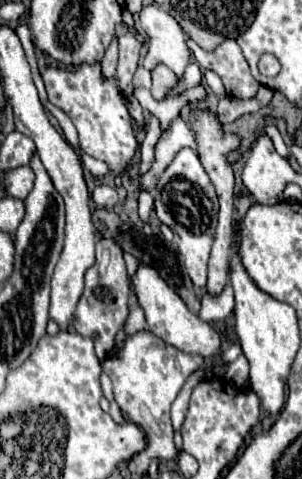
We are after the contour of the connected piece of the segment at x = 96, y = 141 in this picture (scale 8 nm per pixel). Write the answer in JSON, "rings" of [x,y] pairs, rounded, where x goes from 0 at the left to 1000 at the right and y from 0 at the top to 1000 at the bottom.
{"rings":[[[275,134],[248,146],[156,142],[142,150],[142,171],[156,184],[162,213],[202,225],[262,276],[262,309],[368,347],[374,359],[407,359],[414,347],[454,317],[454,292],[440,276],[440,246],[427,242],[407,200],[387,188],[381,163],[341,167],[328,134]]]}

